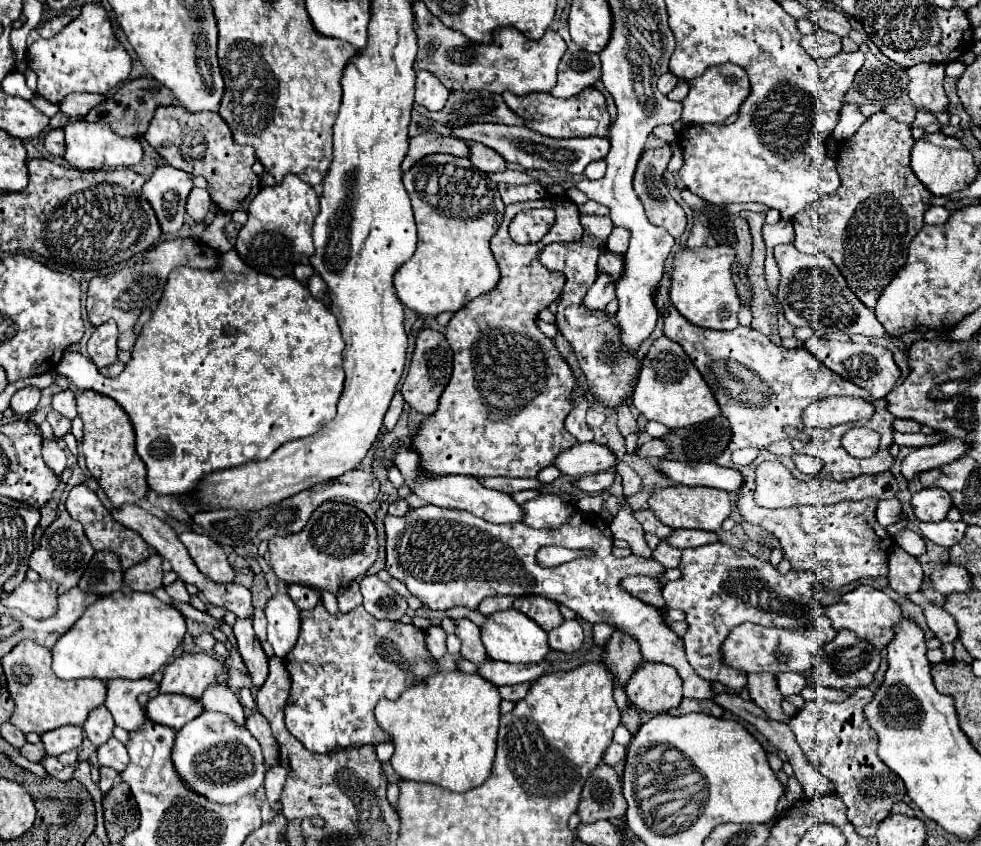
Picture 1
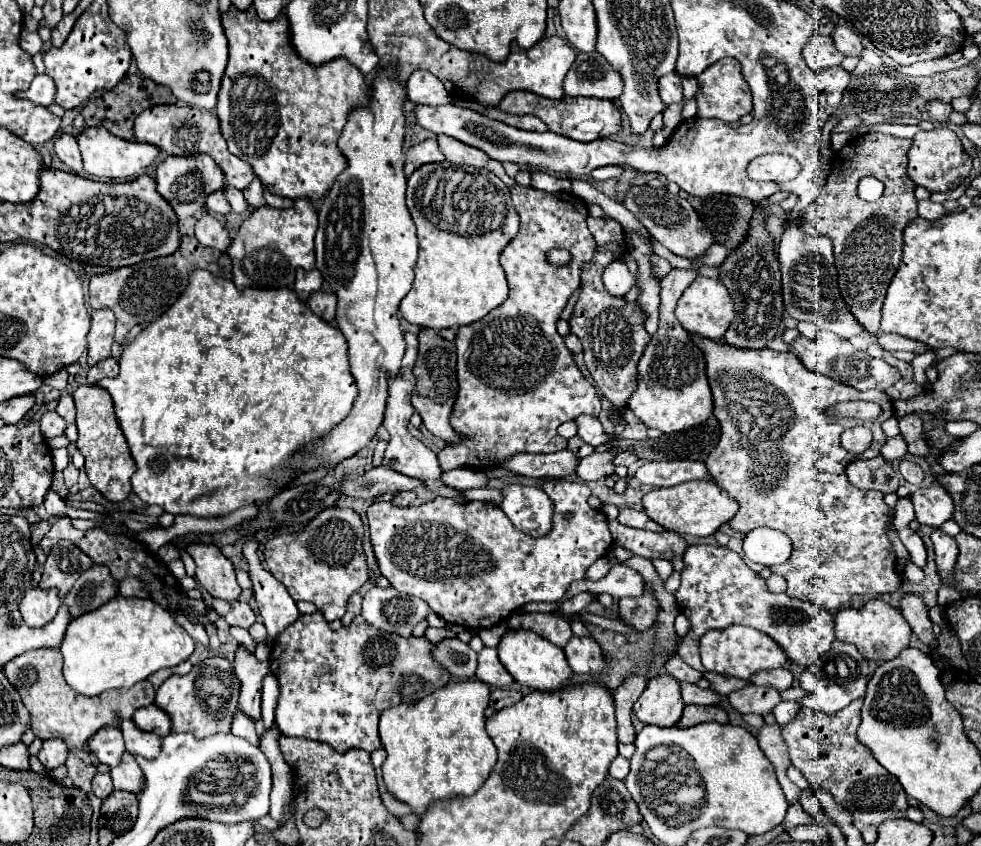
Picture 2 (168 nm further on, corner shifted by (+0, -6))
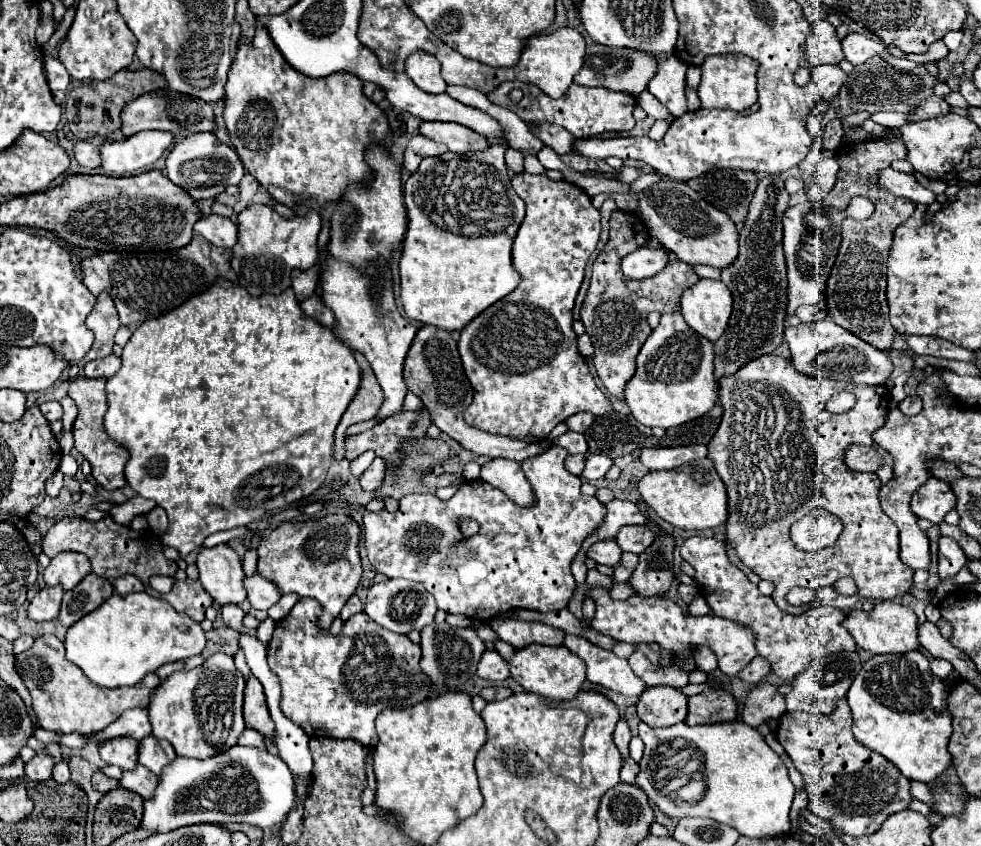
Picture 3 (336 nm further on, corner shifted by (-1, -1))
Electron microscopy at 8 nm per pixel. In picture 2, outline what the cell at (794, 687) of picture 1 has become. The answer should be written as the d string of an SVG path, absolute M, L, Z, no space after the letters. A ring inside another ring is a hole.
M780 668L780 670L762 670L756 676L752 676L750 682L756 684L756 686L768 686L768 688L774 688L778 692L784 692L784 690L792 688L794 676L786 668Z

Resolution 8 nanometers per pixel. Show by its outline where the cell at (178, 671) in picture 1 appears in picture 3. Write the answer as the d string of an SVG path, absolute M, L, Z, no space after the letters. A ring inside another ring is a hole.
M215 653L205 659L205 665L191 671L177 671L165 683L161 683L149 703L151 735L167 739L179 757L209 759L225 749L237 745L239 735L245 729L243 721L243 689L245 679L237 671L233 657Z

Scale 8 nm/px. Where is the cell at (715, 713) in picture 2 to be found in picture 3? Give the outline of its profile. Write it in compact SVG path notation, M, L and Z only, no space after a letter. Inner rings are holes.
M705 689L699 695L689 697L687 725L709 725L737 719L737 701L729 691Z

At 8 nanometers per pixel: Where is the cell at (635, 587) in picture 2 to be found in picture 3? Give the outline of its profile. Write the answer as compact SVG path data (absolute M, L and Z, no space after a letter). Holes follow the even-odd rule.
M605 539L587 549L587 557L593 559L595 563L617 567L621 559L621 547L615 543L615 539Z

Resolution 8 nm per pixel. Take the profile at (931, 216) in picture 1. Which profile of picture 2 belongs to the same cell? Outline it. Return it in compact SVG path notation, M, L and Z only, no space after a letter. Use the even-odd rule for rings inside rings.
M932 200L918 201L918 215L926 220L938 220L946 214L942 204L934 204Z

